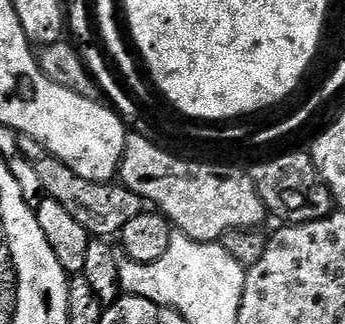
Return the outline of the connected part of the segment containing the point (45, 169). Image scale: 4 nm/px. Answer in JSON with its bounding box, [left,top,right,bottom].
[20,136,146,237]

